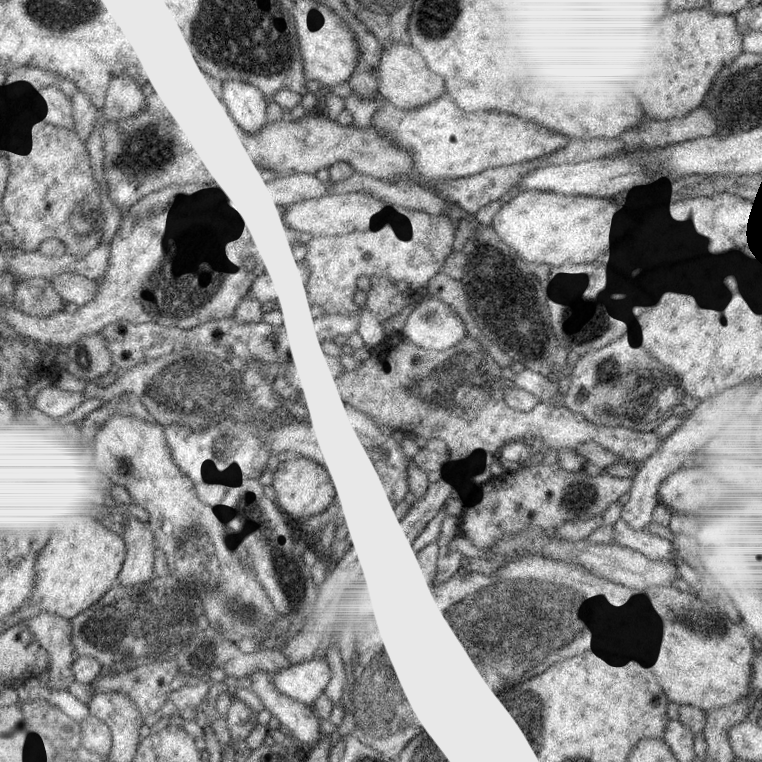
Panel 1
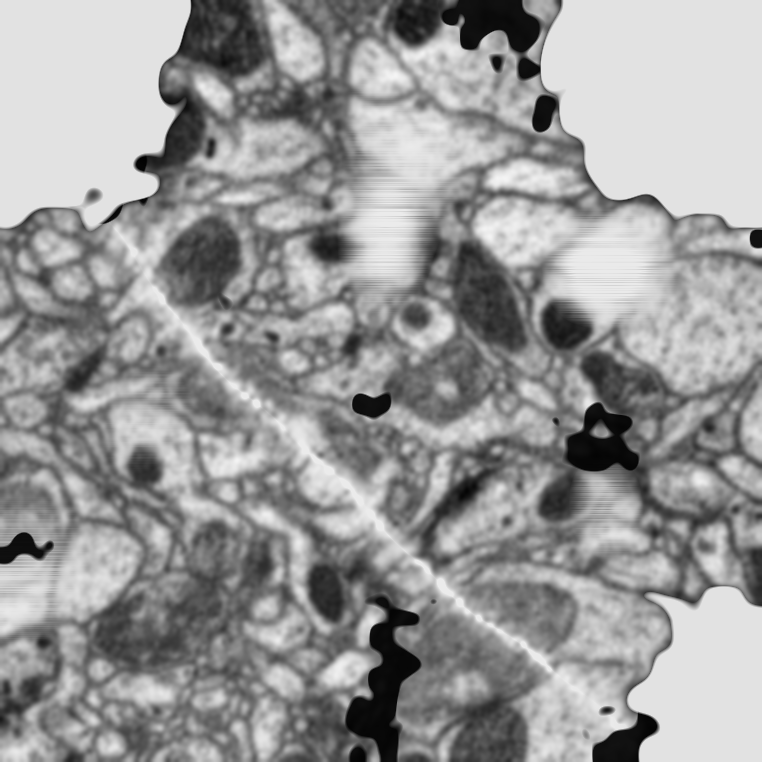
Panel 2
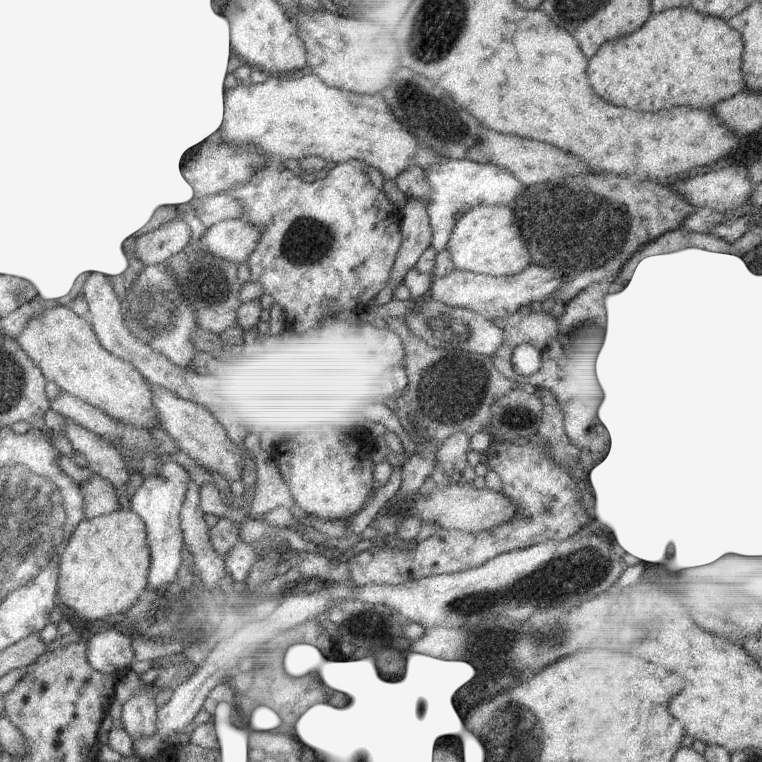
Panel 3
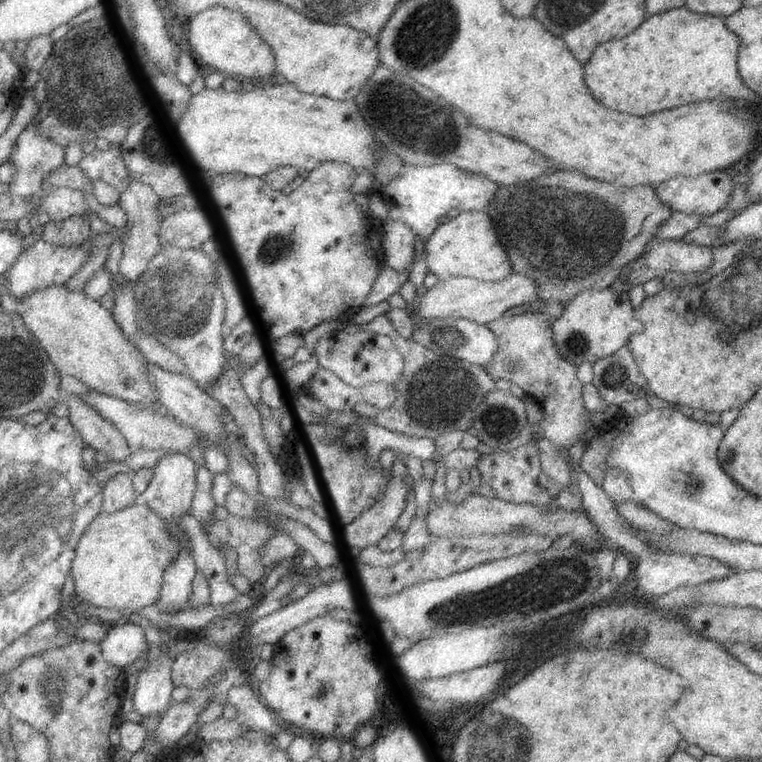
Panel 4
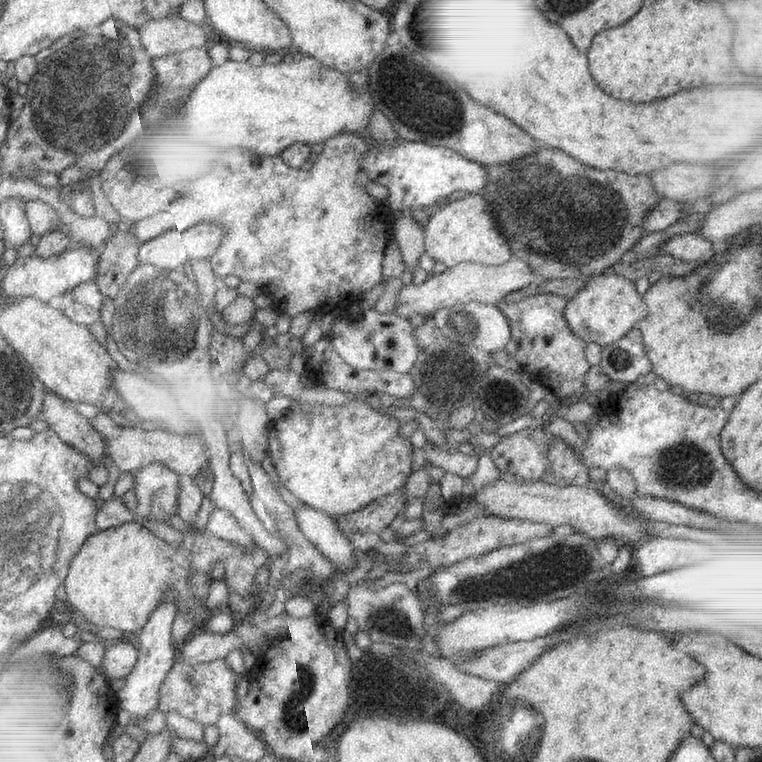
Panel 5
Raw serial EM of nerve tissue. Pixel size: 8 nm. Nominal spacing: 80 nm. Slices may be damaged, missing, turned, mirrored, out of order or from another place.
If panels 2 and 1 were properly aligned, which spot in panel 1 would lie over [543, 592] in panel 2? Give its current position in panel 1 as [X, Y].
[569, 590]

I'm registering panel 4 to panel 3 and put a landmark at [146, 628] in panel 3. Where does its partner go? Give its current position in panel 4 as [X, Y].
[160, 622]

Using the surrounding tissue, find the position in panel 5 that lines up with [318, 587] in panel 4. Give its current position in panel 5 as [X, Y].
[291, 584]

